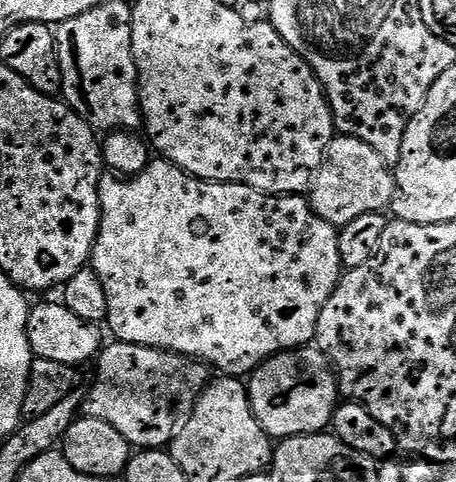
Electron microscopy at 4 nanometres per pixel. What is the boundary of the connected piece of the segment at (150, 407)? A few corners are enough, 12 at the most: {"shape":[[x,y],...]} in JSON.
{"shape":[[113,342],[88,415],[164,449],[207,383],[204,363]]}

